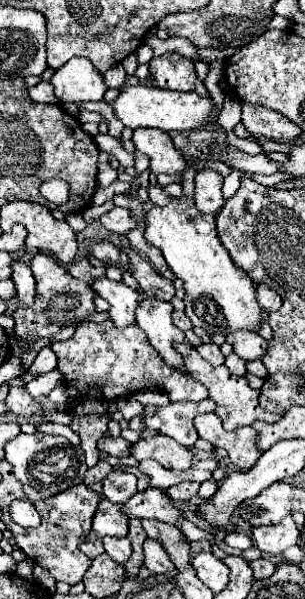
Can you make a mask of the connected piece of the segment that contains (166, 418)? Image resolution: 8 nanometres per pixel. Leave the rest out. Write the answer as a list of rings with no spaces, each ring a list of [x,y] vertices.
[[[211,399],[203,401],[177,401],[169,403],[167,407],[159,407],[153,415],[141,415],[147,429],[153,429],[157,433],[173,437],[177,443],[191,447],[199,439],[193,419],[201,413],[215,411],[215,403]]]

